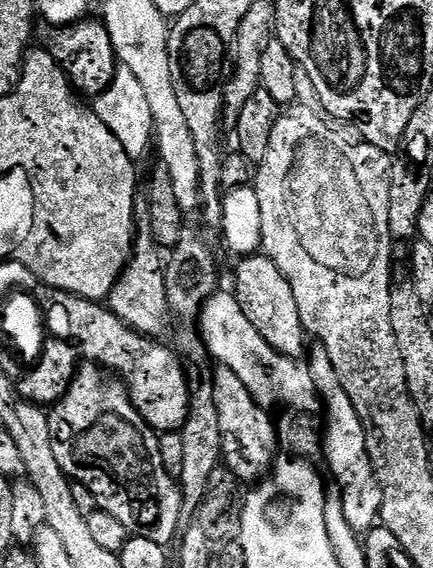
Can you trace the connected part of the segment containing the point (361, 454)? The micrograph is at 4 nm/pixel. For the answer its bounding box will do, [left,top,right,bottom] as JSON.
[306,346,382,534]

